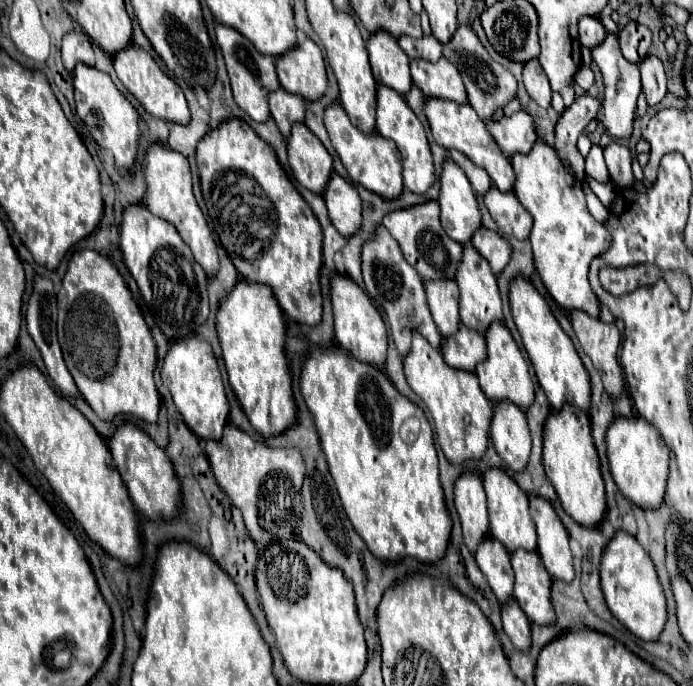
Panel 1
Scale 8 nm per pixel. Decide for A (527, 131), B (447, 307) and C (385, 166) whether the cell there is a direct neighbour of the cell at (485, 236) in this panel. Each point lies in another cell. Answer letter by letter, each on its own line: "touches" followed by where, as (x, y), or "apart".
A: apart
B: apart
C: apart

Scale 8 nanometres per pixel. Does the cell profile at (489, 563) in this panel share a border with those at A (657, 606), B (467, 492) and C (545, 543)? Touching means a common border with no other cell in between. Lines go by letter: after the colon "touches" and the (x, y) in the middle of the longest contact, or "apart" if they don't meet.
A: apart
B: touches (480, 542)
C: apart

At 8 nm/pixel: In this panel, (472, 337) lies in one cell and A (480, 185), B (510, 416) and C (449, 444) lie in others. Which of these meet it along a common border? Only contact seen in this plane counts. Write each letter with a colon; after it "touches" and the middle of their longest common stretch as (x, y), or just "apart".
A: apart
B: apart
C: touches (451, 365)

